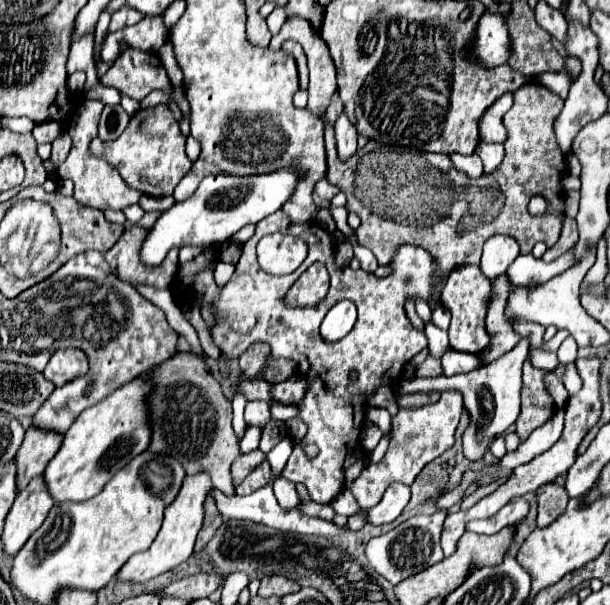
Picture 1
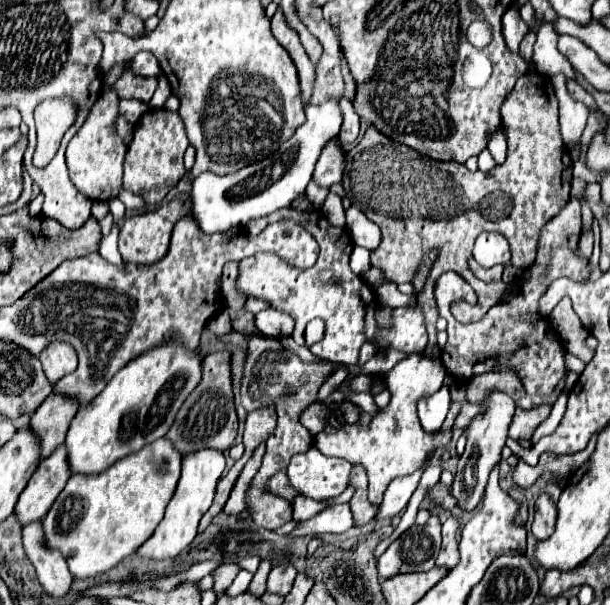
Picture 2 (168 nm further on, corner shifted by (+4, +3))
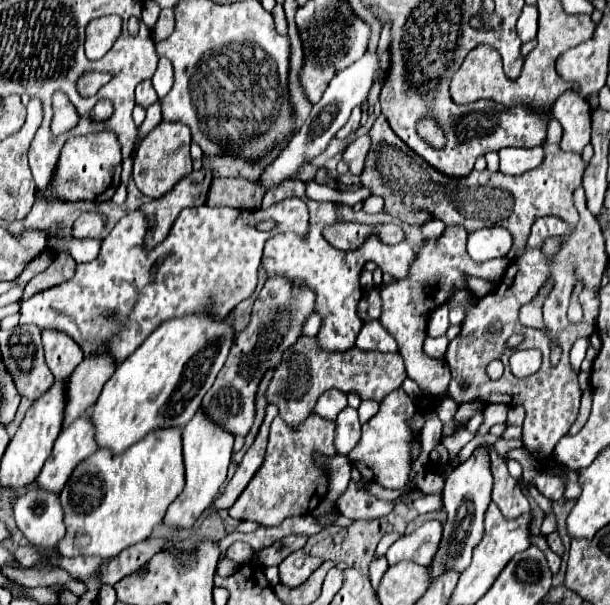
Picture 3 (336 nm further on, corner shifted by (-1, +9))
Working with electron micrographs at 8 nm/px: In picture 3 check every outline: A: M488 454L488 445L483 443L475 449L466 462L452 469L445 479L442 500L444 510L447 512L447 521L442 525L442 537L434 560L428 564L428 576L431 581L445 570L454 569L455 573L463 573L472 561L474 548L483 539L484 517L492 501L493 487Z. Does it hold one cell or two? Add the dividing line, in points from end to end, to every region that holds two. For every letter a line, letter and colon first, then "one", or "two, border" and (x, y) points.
A: one

